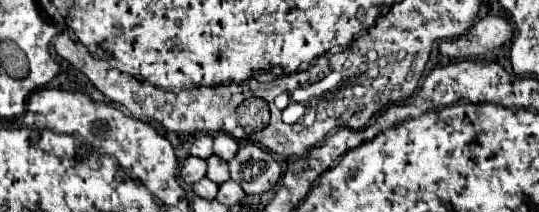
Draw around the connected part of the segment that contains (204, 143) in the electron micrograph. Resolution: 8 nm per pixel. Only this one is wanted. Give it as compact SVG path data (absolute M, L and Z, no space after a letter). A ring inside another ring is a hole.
M199 135L193 141L189 153L195 155L195 157L201 157L201 159L207 159L213 153L213 137L211 135Z

